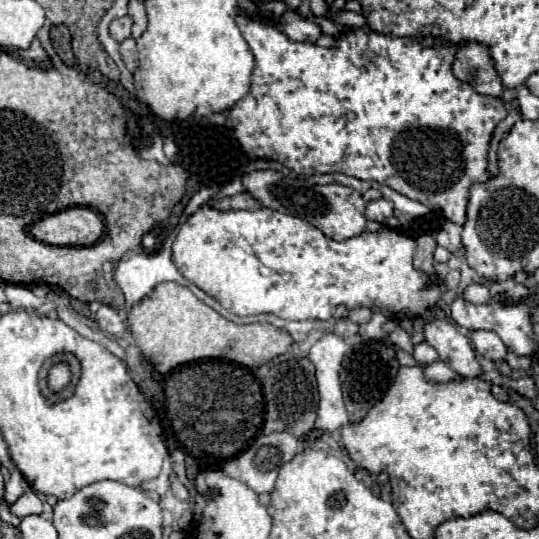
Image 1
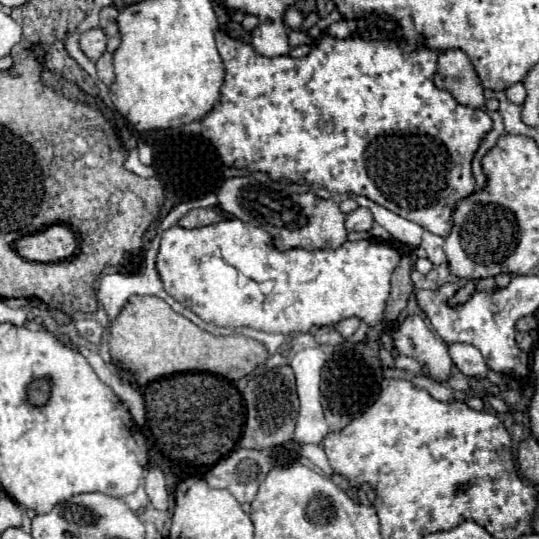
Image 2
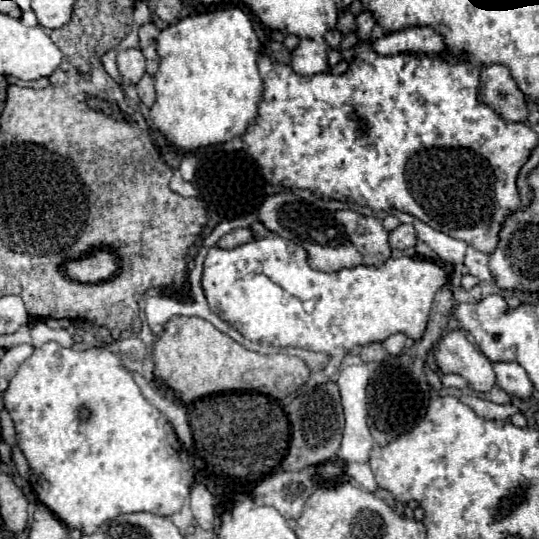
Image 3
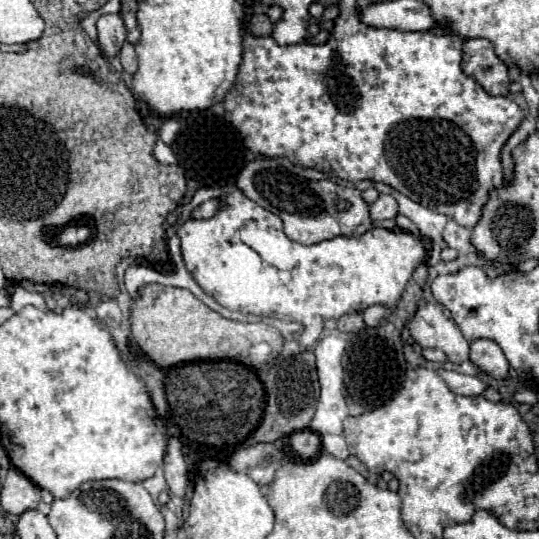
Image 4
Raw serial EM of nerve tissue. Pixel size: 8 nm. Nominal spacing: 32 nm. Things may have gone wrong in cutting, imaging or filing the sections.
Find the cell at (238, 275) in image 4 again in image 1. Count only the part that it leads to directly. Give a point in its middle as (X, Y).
(261, 262)

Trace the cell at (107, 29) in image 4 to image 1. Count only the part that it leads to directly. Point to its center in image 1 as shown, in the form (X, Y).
(120, 28)

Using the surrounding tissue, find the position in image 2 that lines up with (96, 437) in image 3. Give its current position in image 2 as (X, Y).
(51, 416)

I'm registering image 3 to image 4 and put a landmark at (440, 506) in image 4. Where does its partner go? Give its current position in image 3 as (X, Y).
(467, 533)

